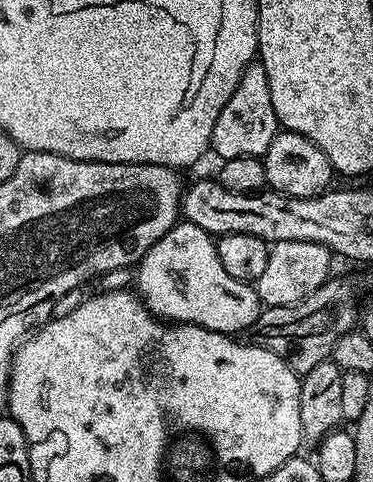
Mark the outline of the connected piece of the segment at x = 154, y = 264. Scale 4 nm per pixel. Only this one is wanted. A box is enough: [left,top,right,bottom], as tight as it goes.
[134,227,261,336]

